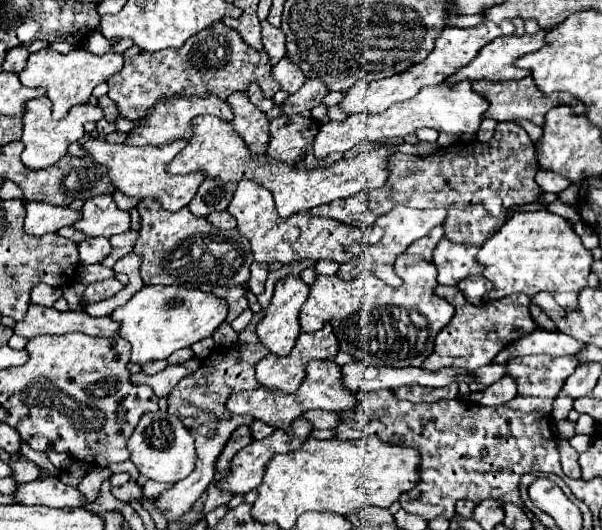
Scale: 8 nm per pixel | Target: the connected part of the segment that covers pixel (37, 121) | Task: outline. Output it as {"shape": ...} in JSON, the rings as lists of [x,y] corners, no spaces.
{"shape":[[[33,98],[29,102],[25,102],[25,112],[21,116],[23,120],[23,136],[21,142],[25,144],[23,152],[21,152],[21,162],[29,168],[29,170],[41,170],[47,168],[51,164],[55,164],[61,156],[67,154],[67,146],[71,142],[77,142],[79,138],[83,138],[85,122],[99,122],[103,118],[103,112],[99,106],[73,106],[69,110],[69,116],[65,116],[63,120],[53,120],[51,118],[51,104],[49,98]]]}

